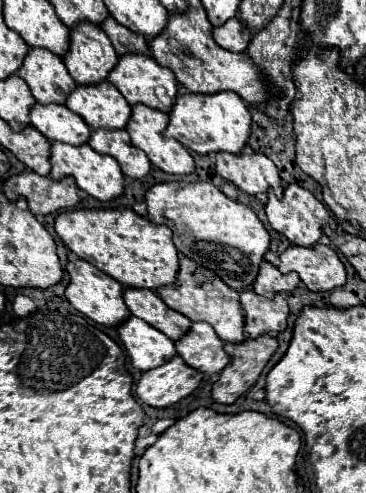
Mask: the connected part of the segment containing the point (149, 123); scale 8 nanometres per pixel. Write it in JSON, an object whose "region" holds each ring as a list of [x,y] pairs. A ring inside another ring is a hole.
{"region":[[[144,104],[132,108],[130,128],[126,132],[132,138],[132,144],[146,152],[150,162],[166,174],[192,174],[194,172],[194,158],[178,140],[170,140],[164,136],[168,126],[168,116],[162,112],[154,112]]]}

